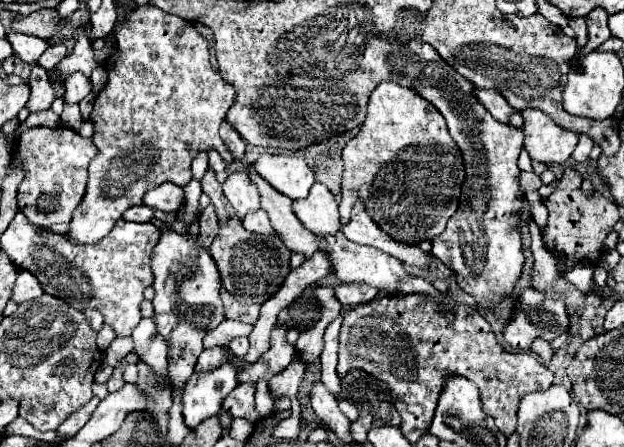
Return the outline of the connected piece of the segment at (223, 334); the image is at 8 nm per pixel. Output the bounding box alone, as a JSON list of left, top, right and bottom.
[203,320,251,348]

